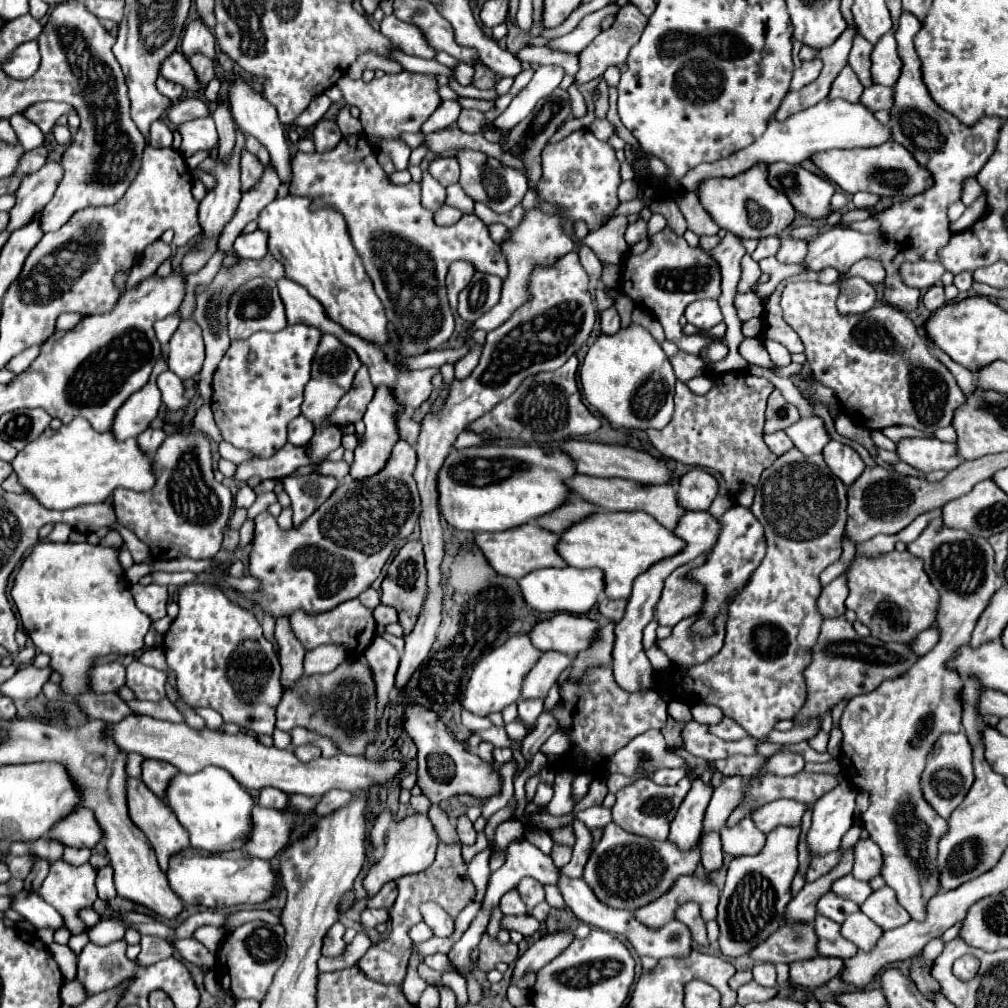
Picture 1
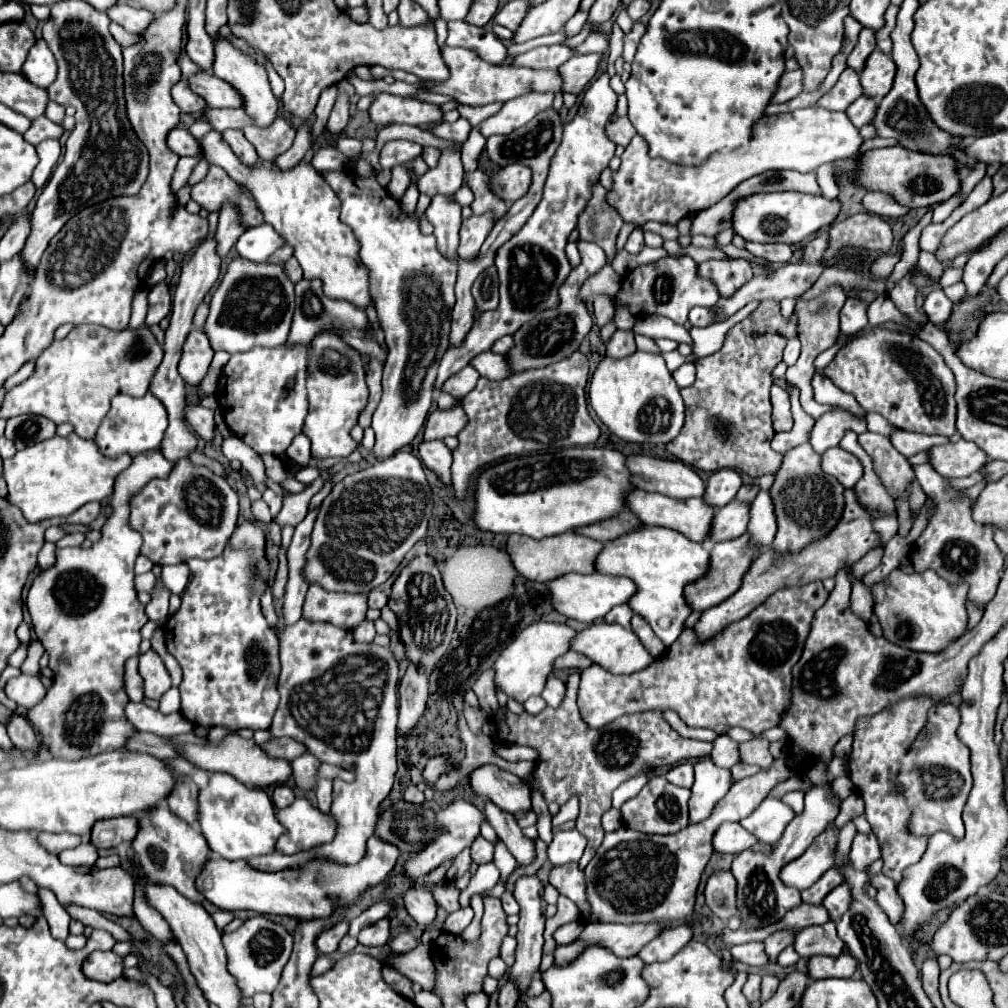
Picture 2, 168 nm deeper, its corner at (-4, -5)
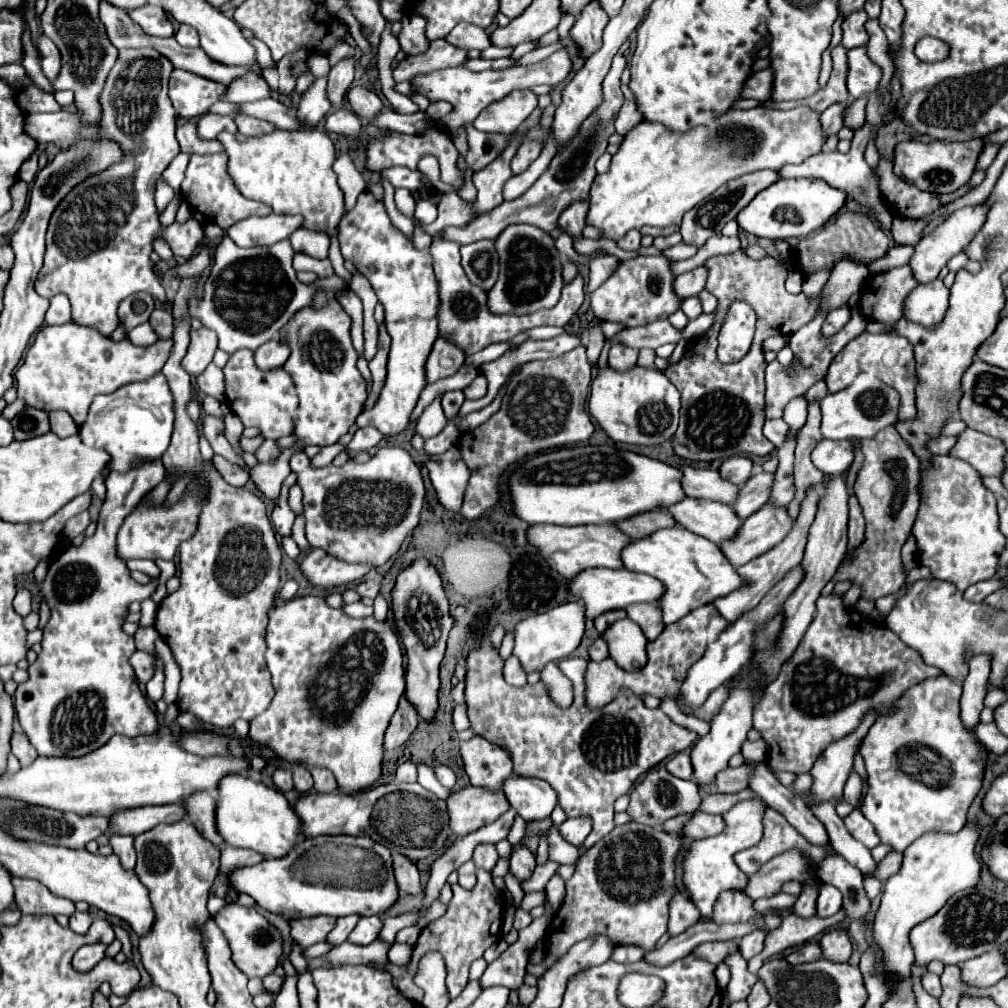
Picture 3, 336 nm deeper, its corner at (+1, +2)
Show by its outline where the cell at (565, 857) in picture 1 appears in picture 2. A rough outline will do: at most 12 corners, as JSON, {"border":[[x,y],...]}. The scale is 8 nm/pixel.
{"border":[[559,831],[549,843],[553,865],[575,863],[585,851],[585,837]]}

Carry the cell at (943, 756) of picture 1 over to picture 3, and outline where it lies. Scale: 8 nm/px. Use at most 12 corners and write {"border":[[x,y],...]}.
{"border":[[944,674],[862,742],[862,814],[904,852],[954,834],[988,754]]}

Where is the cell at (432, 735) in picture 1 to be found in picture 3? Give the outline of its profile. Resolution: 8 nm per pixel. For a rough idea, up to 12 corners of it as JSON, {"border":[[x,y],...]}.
{"border":[[538,778],[504,782],[510,806],[526,820],[548,818],[554,788]]}

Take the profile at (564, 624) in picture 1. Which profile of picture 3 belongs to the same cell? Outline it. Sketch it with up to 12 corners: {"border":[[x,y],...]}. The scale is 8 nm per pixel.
{"border":[[628,618],[604,634],[610,658],[624,670],[646,662],[648,638]]}

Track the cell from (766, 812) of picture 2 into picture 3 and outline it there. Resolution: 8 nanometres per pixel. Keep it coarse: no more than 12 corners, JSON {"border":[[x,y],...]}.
{"border":[[760,798],[722,814],[724,830],[694,840],[684,888],[702,916],[724,890],[742,890],[734,854],[762,838]]}

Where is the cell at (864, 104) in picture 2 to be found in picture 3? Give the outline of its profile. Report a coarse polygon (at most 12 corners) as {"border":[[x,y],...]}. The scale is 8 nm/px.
{"border":[[846,104],[828,106],[820,114],[824,134],[836,134]]}

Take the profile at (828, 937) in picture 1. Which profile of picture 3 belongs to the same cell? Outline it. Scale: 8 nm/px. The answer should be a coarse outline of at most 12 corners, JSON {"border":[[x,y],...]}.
{"border":[[841,909],[830,918],[786,916],[764,940],[764,950],[748,960],[758,972],[766,958],[814,940],[842,922]]}

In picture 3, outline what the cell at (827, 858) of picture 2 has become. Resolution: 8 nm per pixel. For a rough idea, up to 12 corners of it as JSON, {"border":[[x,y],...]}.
{"border":[[798,850],[774,856],[748,878],[750,900],[770,898],[788,880],[804,882],[814,866]]}

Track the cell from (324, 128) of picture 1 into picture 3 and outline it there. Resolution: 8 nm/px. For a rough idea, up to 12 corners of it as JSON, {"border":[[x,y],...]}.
{"border":[[344,58],[328,74],[328,98],[340,108],[354,82],[354,58]]}

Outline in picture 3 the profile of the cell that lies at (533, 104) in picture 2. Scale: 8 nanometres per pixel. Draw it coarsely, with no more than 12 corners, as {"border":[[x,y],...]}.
{"border":[[530,90],[486,106],[474,128],[512,134],[538,106]]}

